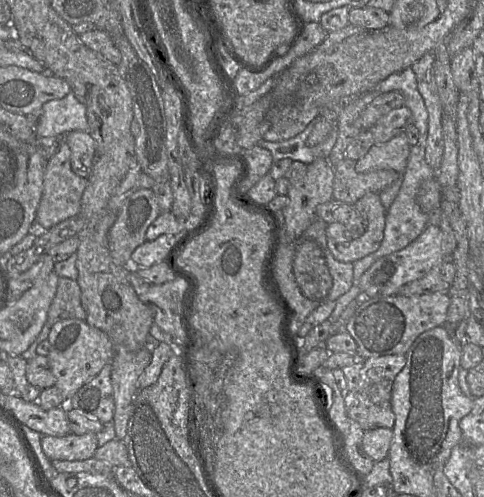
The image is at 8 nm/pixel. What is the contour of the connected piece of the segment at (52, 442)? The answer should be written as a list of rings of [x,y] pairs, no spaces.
[[[96,433],[65,436],[42,436],[42,450],[51,460],[82,461],[94,457],[98,439]]]

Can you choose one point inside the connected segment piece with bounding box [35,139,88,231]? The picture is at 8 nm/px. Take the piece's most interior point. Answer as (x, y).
(62, 189)

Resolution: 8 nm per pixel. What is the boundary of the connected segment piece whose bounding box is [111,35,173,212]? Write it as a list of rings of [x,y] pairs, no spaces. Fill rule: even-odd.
[[[125,35],[111,37],[122,56],[121,62],[117,67],[130,90],[133,102],[133,119],[139,125],[139,133],[135,136],[136,161],[141,170],[156,182],[152,190],[157,197],[161,212],[171,211],[173,192],[170,185],[168,158],[165,146],[166,116],[161,88],[149,66],[137,56]]]

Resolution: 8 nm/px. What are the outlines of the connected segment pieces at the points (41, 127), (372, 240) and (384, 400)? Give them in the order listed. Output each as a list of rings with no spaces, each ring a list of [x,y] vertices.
[[[73,91],[62,99],[50,100],[43,105],[35,127],[38,138],[61,138],[74,130],[88,131],[88,120],[85,105],[76,98]]]
[[[369,192],[352,206],[347,222],[327,224],[327,245],[333,257],[340,262],[354,263],[375,252],[384,237],[386,211],[379,193]]]
[[[395,354],[371,357],[364,360],[358,385],[344,393],[347,415],[356,421],[364,431],[374,428],[393,429],[395,415],[392,411],[391,398],[393,383],[398,373],[406,364],[406,355]]]

